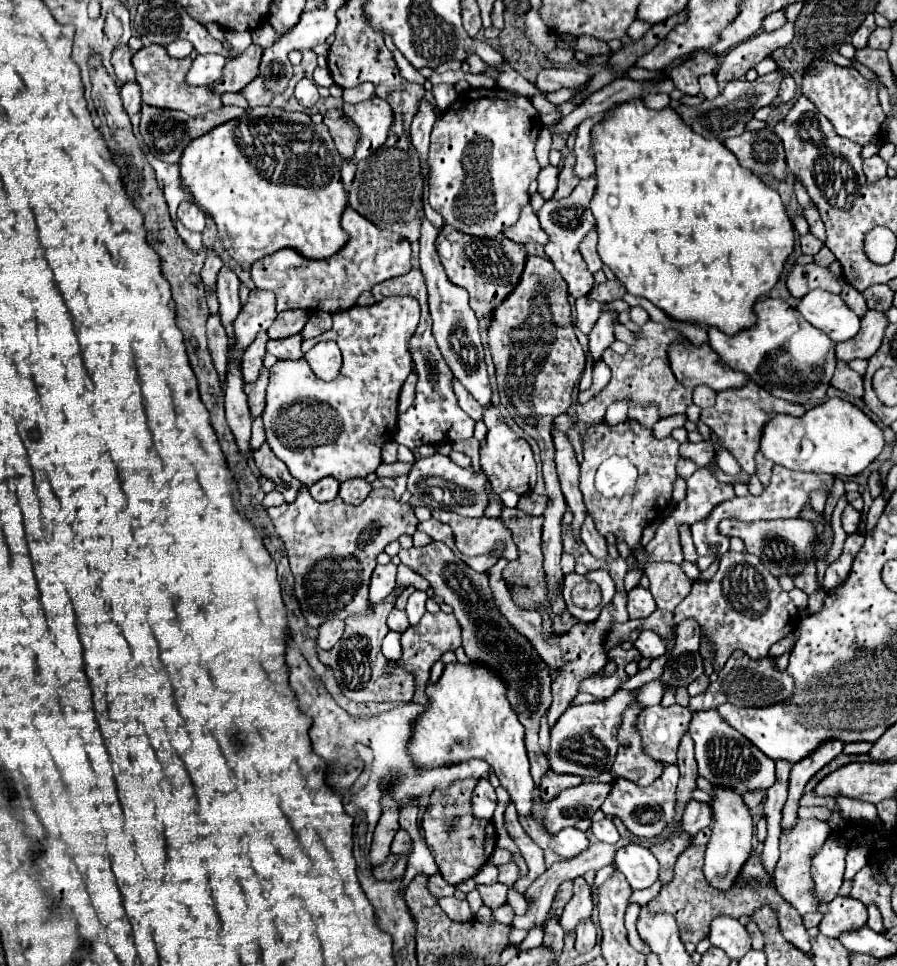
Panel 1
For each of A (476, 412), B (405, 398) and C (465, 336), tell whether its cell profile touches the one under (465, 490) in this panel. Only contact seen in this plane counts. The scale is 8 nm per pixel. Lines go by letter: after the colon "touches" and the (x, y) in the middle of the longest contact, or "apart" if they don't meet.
A: apart
B: apart
C: apart

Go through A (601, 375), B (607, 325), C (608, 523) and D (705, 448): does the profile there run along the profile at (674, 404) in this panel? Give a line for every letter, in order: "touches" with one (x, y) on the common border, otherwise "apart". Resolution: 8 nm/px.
A: touches (602, 390)
B: touches (604, 352)
C: touches (596, 424)
D: apart

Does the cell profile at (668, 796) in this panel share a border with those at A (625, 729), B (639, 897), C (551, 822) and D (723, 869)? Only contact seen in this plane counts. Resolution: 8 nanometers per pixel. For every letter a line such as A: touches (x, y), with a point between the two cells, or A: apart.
A: touches (641, 785)
B: apart
C: touches (608, 794)
D: apart

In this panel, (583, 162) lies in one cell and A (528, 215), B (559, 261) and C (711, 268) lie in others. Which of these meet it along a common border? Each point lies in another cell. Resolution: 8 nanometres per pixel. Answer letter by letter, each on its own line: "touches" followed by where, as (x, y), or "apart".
A: apart
B: touches (587, 177)
C: touches (591, 142)

